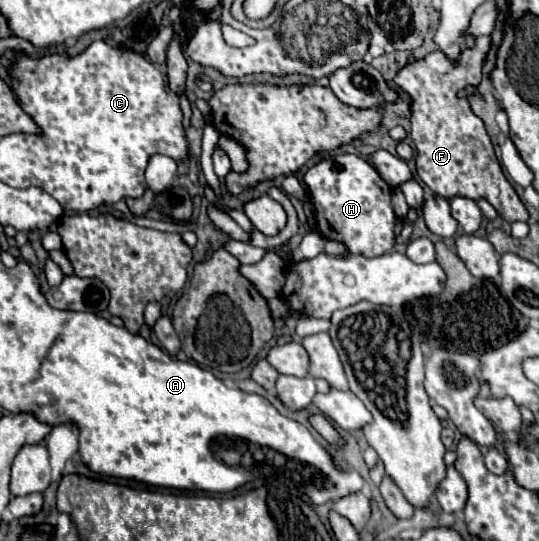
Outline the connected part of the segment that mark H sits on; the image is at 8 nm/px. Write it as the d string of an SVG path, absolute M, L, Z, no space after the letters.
M353 154L325 158L307 170L305 184L315 208L317 232L323 238L339 240L351 254L367 258L381 256L393 248L397 216L391 208L391 186L367 160Z

